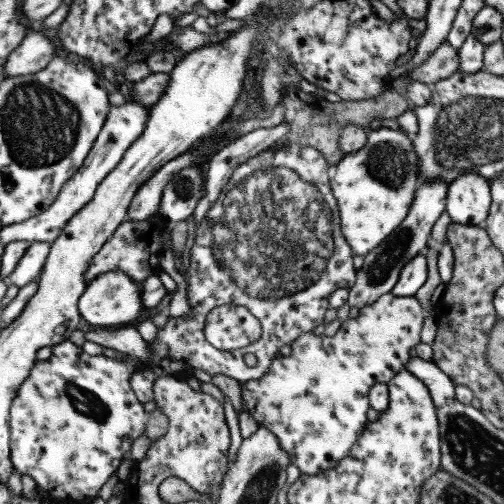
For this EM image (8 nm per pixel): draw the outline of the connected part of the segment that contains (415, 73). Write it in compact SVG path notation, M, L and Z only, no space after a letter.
M444 41L422 66L411 71L411 78L432 85L452 76L456 70L459 70L458 52L448 41Z

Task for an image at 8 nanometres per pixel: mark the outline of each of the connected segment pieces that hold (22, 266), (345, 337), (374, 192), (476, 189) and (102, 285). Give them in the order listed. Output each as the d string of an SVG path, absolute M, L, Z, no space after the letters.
M32 242L28 246L28 250L24 254L12 274L8 276L8 283L16 285L20 288L36 281L42 273L42 268L46 262L46 258L50 252L50 242Z
M384 294L376 302L360 309L359 316L348 318L334 336L316 336L314 332L302 334L290 344L289 356L276 354L268 372L257 380L241 383L243 411L256 419L258 426L267 428L288 451L290 463L306 476L316 476L330 470L340 462L364 433L368 424L366 412L370 410L369 388L374 384L392 381L396 374L407 368L410 352L420 342L420 333L427 312L415 297Z
M385 124L376 130L367 129L367 135L364 148L346 153L331 169L331 189L338 202L342 234L358 256L370 254L404 221L420 180L418 156L406 133Z
M462 174L447 188L445 210L451 222L483 226L491 206L491 185L480 174Z
M124 271L104 272L88 282L86 290L79 299L78 309L84 320L95 327L119 328L131 325L146 310L142 303L142 285L132 277L128 277Z

